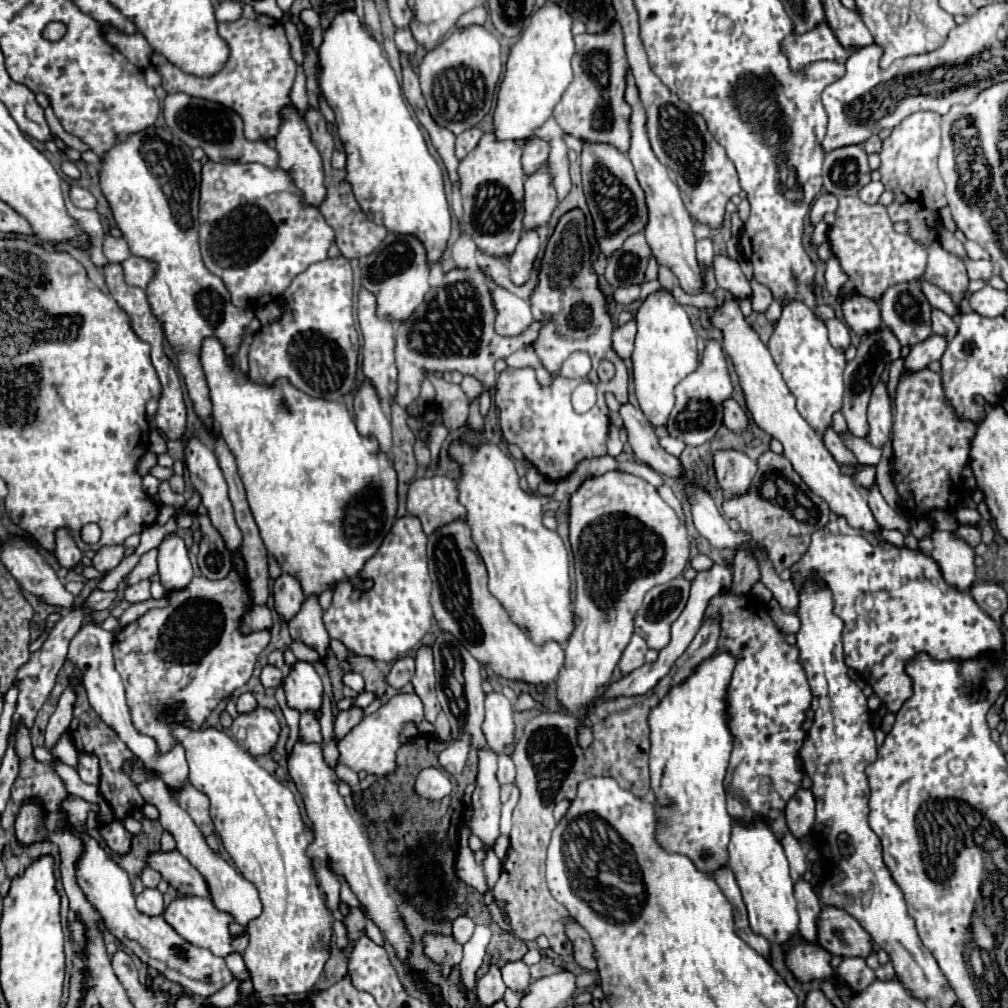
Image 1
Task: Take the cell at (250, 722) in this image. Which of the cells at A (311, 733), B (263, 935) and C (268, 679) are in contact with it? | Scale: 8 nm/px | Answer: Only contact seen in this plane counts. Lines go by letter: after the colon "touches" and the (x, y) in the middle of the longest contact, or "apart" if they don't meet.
A: apart
B: touches (249, 754)
C: apart

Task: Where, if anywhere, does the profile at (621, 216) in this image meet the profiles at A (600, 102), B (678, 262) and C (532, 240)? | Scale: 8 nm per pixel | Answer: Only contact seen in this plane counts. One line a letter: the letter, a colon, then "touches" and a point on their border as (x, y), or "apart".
A: touches (605, 142)
B: touches (640, 188)
C: apart

